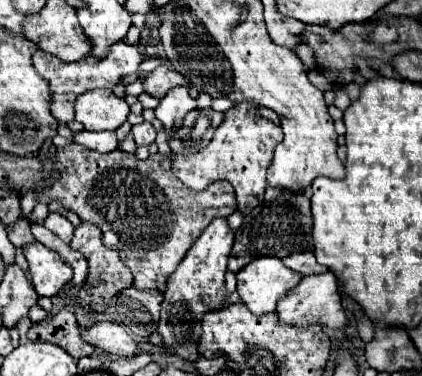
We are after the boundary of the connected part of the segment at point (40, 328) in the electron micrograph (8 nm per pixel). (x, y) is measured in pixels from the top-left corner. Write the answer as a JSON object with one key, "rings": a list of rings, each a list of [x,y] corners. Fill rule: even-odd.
{"rings":[[[63,309],[57,315],[49,315],[45,321],[33,323],[29,333],[27,333],[27,339],[31,339],[31,341],[49,341],[49,343],[61,345],[75,359],[87,357],[95,351],[95,347],[91,347],[89,343],[83,341],[77,319],[69,309]]]}

